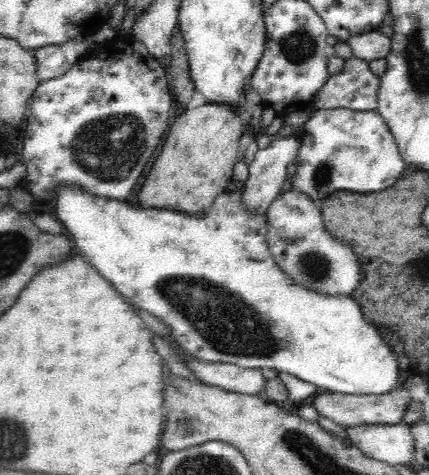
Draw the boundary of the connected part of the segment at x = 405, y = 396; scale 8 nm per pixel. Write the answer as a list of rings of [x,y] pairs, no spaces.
[[[398,388],[394,392],[380,395],[343,395],[340,393],[319,391],[314,394],[311,405],[317,414],[330,418],[334,424],[340,424],[344,429],[360,424],[398,424],[401,422],[406,406],[412,402],[410,393],[406,388]]]

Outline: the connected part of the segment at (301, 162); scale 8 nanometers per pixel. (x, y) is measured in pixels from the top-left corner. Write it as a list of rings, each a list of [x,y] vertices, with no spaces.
[[[348,108],[314,110],[304,125],[296,172],[290,186],[317,203],[336,191],[384,191],[390,188],[408,164],[398,152],[396,139],[378,109],[354,112]]]

